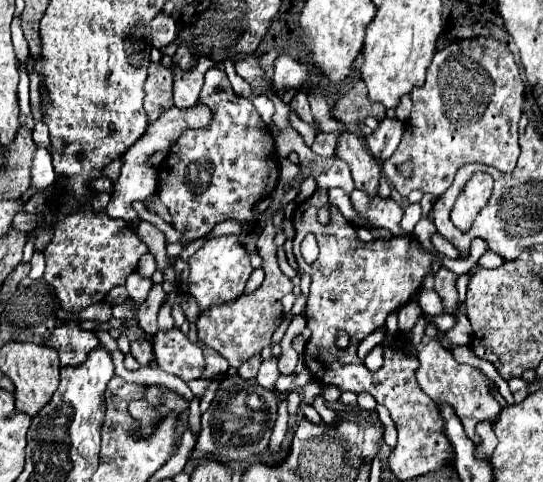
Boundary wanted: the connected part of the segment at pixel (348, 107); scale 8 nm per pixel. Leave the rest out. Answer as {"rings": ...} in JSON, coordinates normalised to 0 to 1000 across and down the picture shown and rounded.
{"rings":[[[657,164],[654,176],[621,205],[610,243],[635,259],[665,259],[672,243],[691,243],[694,251],[709,247],[709,226],[676,201],[676,176],[669,176],[669,164]]]}

